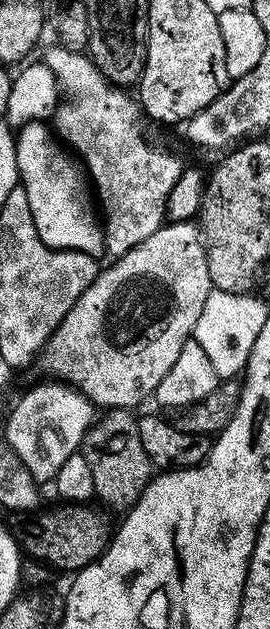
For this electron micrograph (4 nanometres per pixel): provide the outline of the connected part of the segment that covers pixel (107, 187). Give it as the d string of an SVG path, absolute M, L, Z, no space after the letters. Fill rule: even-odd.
M54 47L48 58L48 64L54 76L58 78L61 88L65 92L67 89L78 100L78 105L62 103L54 110L53 132L77 154L92 182L92 189L100 206L105 252L110 253L111 258L123 257L125 253L132 251L132 247L144 243L148 235L162 228L166 221L166 200L172 187L176 187L176 179L180 179L184 168L183 162L178 162L170 153L157 153L142 138L142 129L138 126L139 106L133 100L130 102L122 94L125 92L121 88L112 87L86 53L73 53L61 47Z

